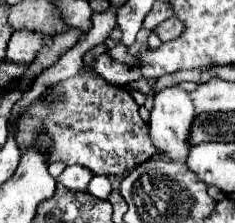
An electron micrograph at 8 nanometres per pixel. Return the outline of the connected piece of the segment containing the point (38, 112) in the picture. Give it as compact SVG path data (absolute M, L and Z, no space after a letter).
M84 67L76 77L64 81L64 93L58 97L58 101L42 103L40 99L28 109L28 113L24 113L18 119L16 139L20 149L28 147L38 131L46 131L52 139L50 161L64 161L66 165L82 165L88 167L94 175L122 175L124 171L134 169L136 165L144 163L146 159L158 153L148 135L148 123L142 121L142 117L138 115L138 105L134 97L126 89L106 83L92 67Z

